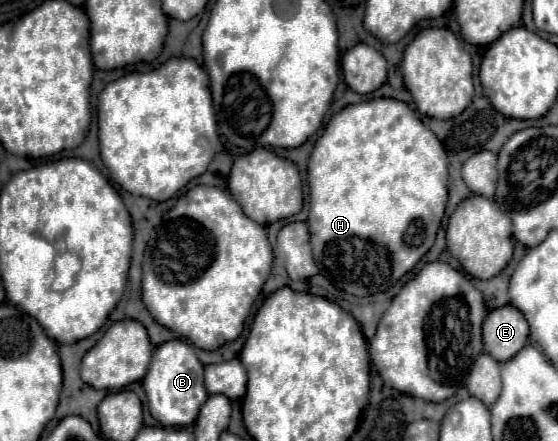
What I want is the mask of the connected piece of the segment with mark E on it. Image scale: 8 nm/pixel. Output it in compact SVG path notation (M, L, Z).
M513 305L489 311L483 325L483 345L495 361L511 359L527 343L527 335L529 325Z

